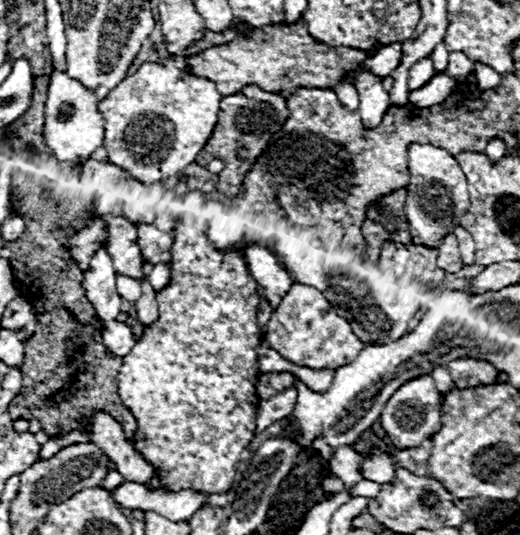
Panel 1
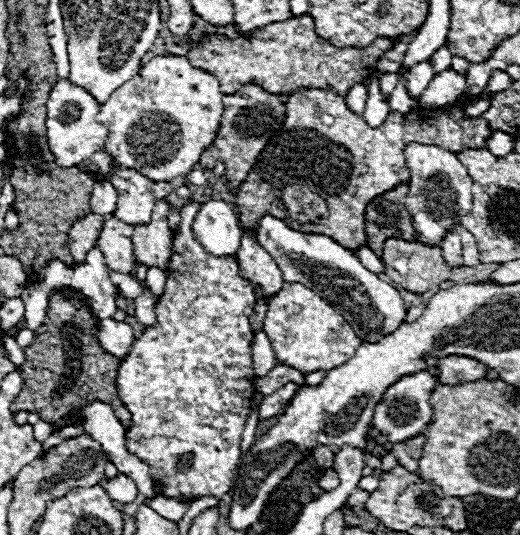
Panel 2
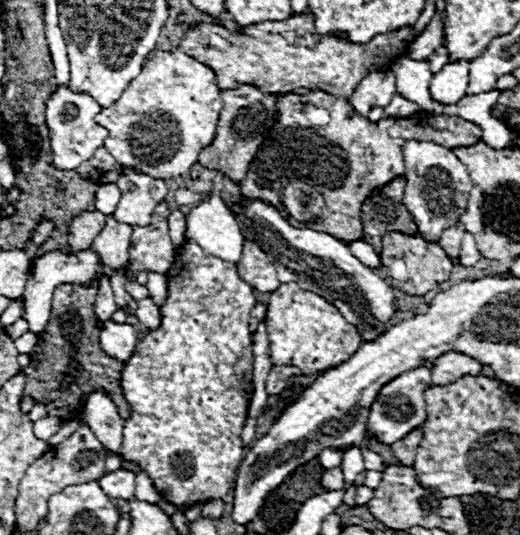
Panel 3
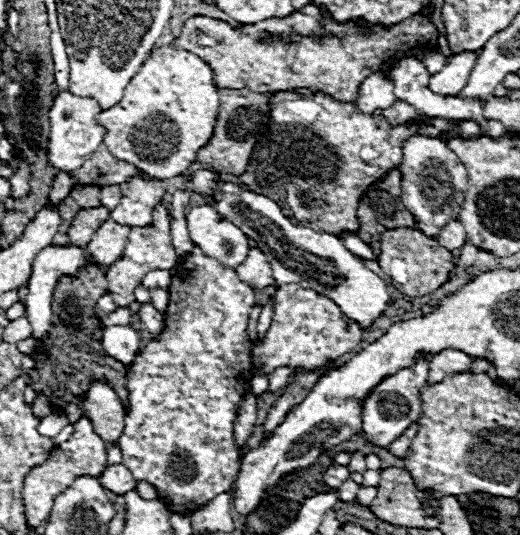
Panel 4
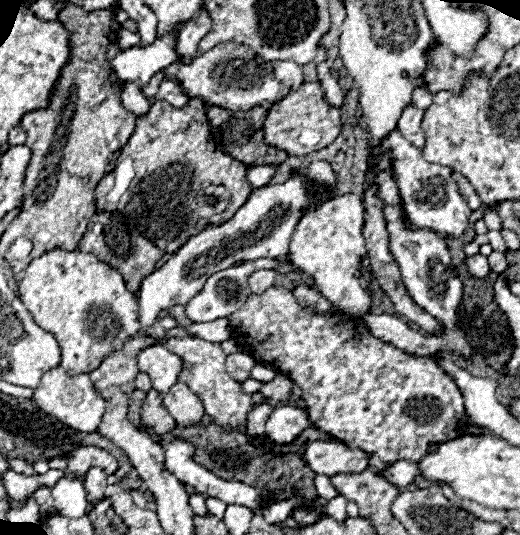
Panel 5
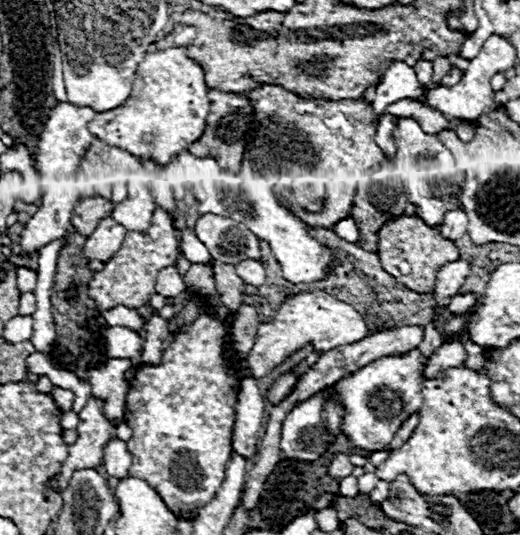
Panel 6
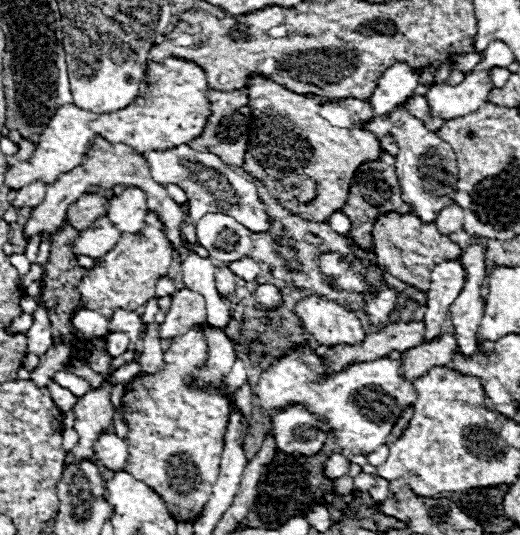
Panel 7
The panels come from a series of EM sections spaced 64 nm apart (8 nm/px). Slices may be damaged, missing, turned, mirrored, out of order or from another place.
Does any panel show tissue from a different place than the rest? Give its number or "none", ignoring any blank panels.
none

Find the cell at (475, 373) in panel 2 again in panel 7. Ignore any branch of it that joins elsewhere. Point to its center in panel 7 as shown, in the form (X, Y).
(415, 363)

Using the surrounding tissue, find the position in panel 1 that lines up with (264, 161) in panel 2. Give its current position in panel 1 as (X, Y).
(260, 159)

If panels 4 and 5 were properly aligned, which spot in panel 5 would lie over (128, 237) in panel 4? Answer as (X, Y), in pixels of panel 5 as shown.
(187, 381)

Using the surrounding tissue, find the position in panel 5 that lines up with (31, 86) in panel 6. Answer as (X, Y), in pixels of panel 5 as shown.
(13, 418)

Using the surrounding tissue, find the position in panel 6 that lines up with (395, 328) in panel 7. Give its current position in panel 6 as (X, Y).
(399, 328)

